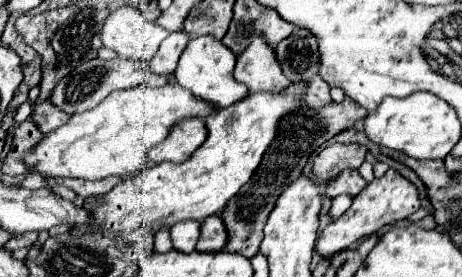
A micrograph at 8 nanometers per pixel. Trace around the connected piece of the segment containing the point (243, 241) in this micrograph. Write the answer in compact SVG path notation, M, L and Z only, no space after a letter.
M345 98L341 104L331 102L329 106L319 110L303 106L297 112L291 112L289 116L285 116L285 120L281 120L279 124L277 140L273 140L273 144L269 146L269 152L265 152L257 172L251 176L249 184L245 184L241 192L237 192L233 200L229 200L229 204L221 214L227 228L227 244L223 250L253 258L259 252L259 244L263 240L263 226L265 226L267 214L273 210L279 194L301 174L313 150L317 150L321 144L331 140L335 134L351 128L365 114L367 114L365 108L361 108L351 98Z

